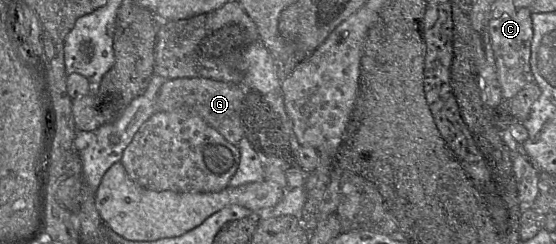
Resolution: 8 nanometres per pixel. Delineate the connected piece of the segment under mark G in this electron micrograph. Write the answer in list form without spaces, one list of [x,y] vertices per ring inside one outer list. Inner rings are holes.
[[[177,78],[167,80],[160,88],[157,98],[157,112],[169,112],[182,106],[189,106],[211,127],[217,130],[229,143],[237,145],[245,136],[242,128],[242,106],[248,91],[241,84],[228,83],[210,78]]]

